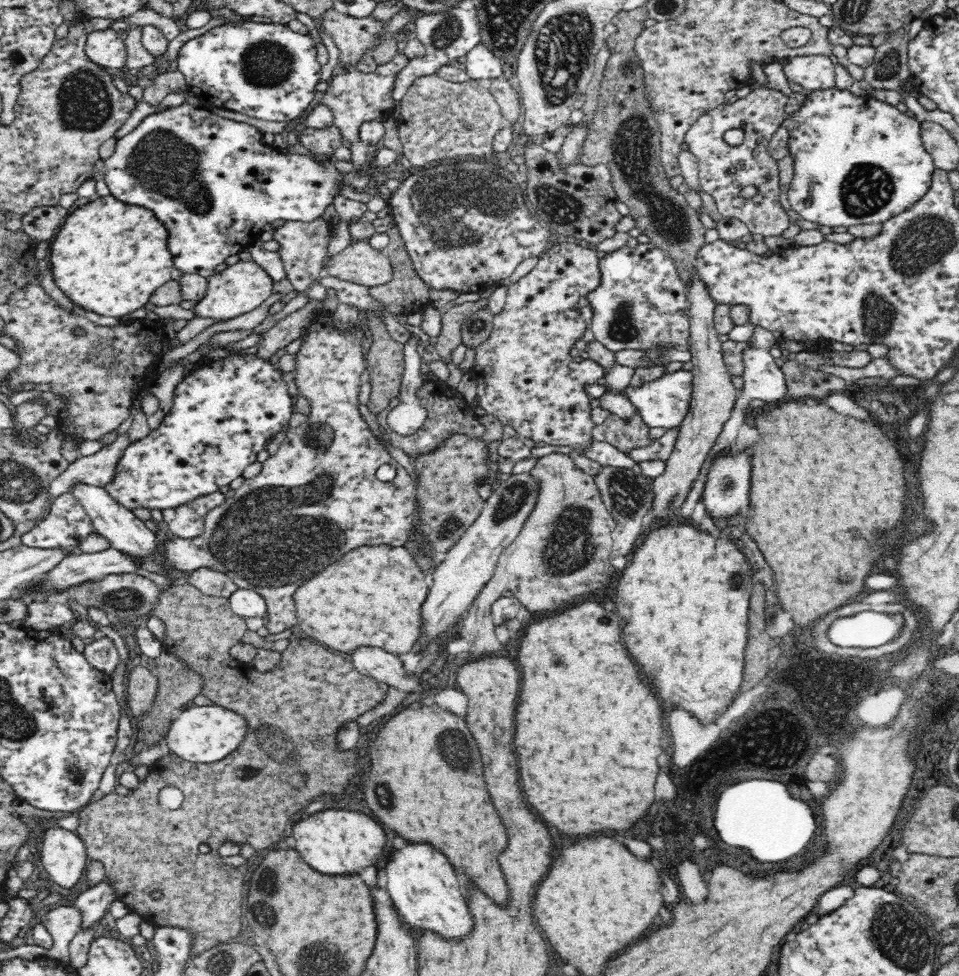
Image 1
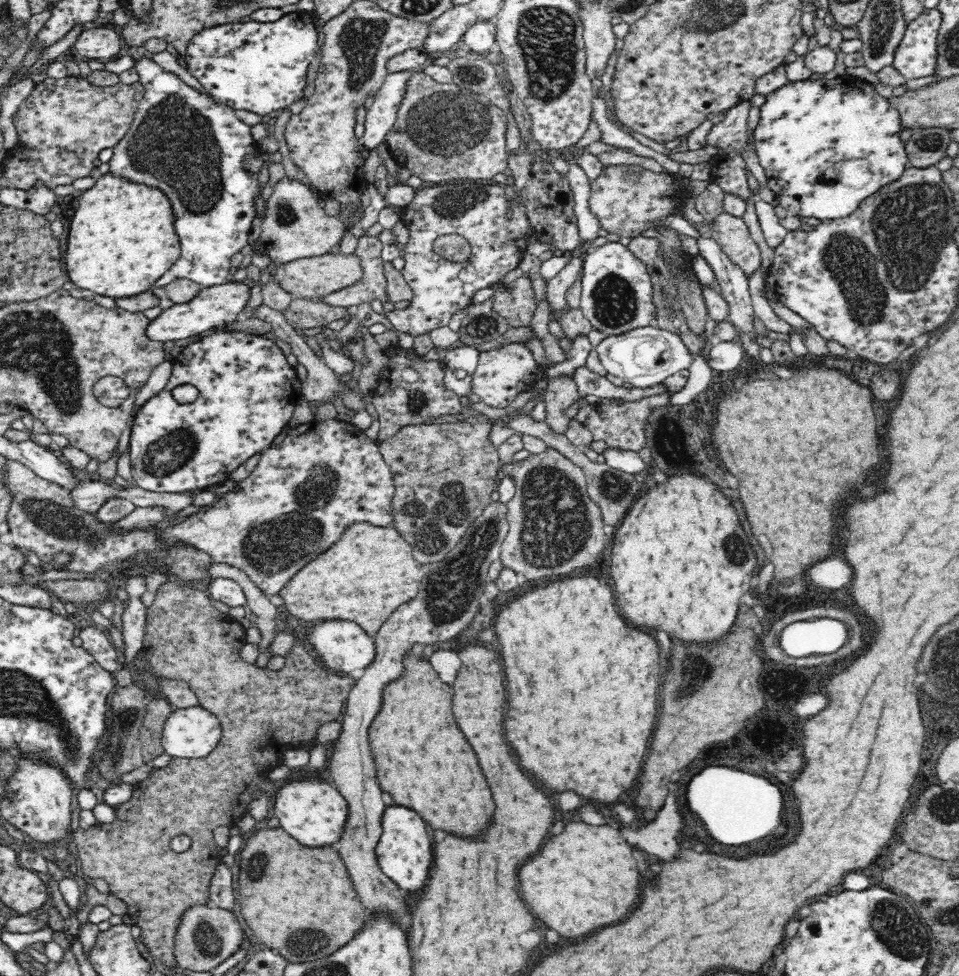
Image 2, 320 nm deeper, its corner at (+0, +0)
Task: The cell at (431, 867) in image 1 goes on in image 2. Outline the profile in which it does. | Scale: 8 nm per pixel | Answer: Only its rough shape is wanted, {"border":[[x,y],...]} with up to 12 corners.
{"border":[[386,806],[375,848],[404,892],[420,892],[432,840],[410,808]]}

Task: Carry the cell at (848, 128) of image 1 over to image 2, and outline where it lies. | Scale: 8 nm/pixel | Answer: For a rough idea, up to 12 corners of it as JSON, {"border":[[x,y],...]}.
{"border":[[858,78],[765,96],[755,152],[790,215],[848,216],[909,166]]}

